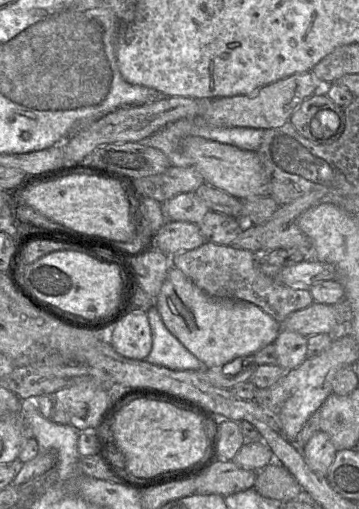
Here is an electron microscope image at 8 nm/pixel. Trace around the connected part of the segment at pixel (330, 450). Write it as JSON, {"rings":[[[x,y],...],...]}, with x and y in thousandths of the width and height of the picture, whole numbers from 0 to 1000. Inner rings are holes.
{"rings":[[[880,847],[844,878],[844,896],[883,933],[908,935],[911,925],[930,906],[936,880],[916,857],[894,847]]]}

